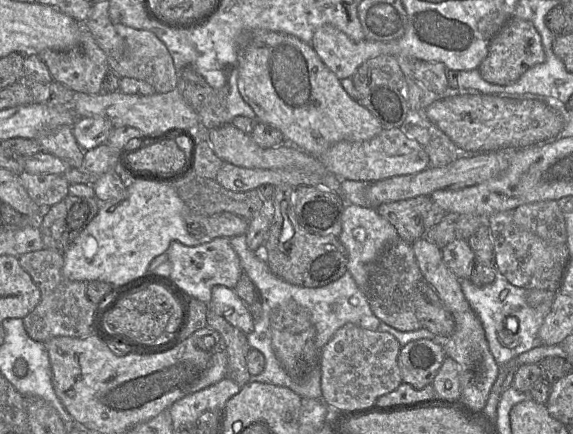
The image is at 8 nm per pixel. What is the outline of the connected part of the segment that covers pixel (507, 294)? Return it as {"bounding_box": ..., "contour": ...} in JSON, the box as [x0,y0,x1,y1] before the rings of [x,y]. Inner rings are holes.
{"bounding_box":[459,274,554,365],"contour":[[[500,274],[493,283],[482,287],[474,285],[469,279],[459,280],[466,300],[482,323],[489,349],[498,365],[505,365],[522,353],[542,345],[538,331],[554,301],[545,301],[537,307],[531,307],[526,301],[527,289],[510,284]],[[508,317],[515,317],[518,320],[518,329],[515,333],[505,328]]]}

